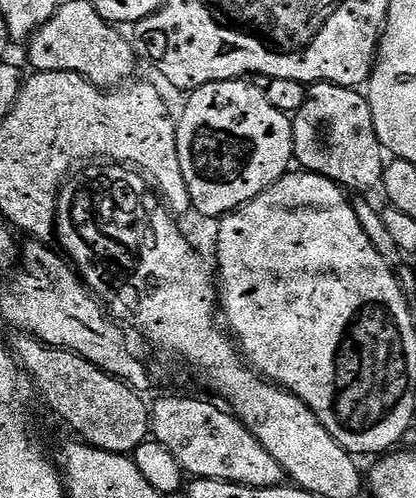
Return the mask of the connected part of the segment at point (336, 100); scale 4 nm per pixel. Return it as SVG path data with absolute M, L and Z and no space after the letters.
M314 83L308 87L308 96L306 101L302 105L302 109L297 111L294 118L292 119L292 153L295 162L299 164L303 170L310 171L314 175L321 175L326 177L330 181L334 181L339 187L343 187L352 193L372 193L372 191L381 186L384 182L384 168L386 166L386 152L380 143L378 133L374 129L374 117L372 116L372 110L368 104L367 98L359 90L350 87L339 87L333 83Z

